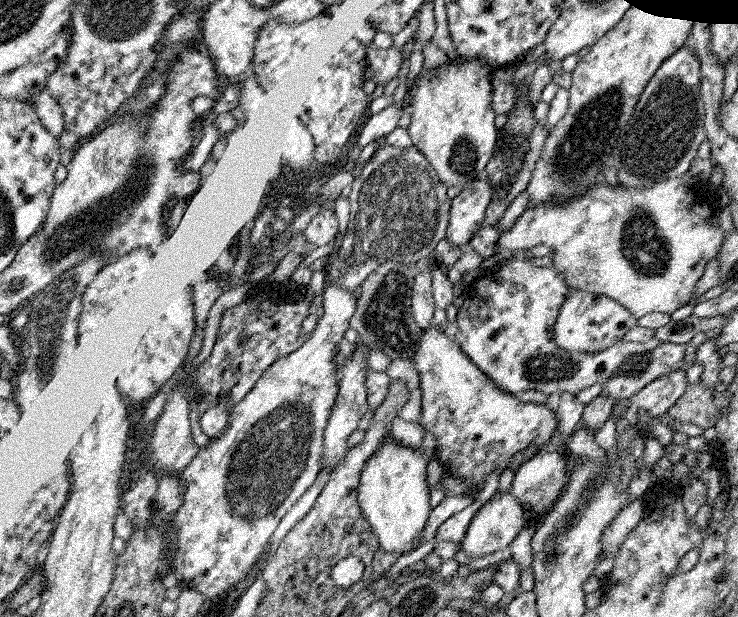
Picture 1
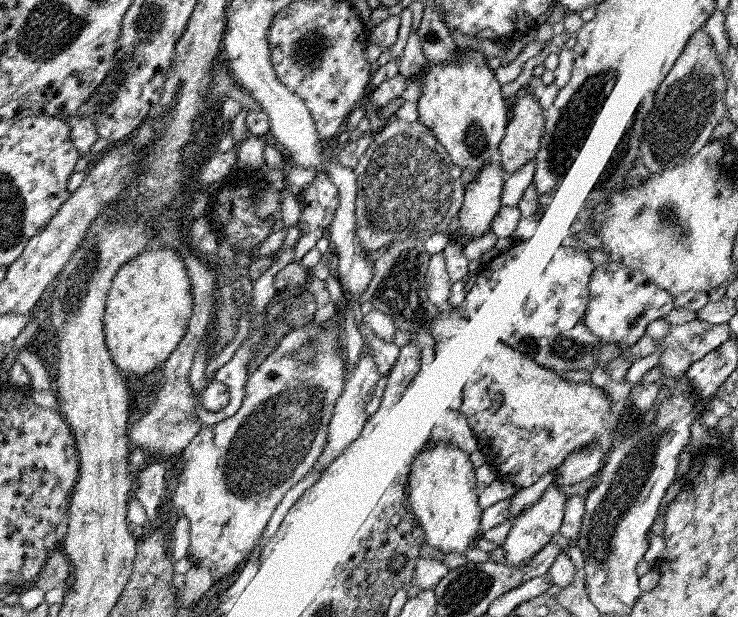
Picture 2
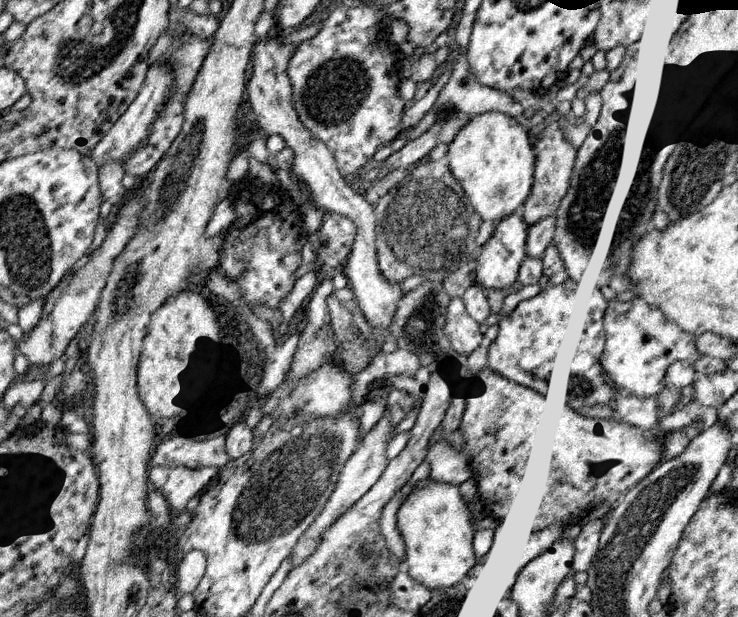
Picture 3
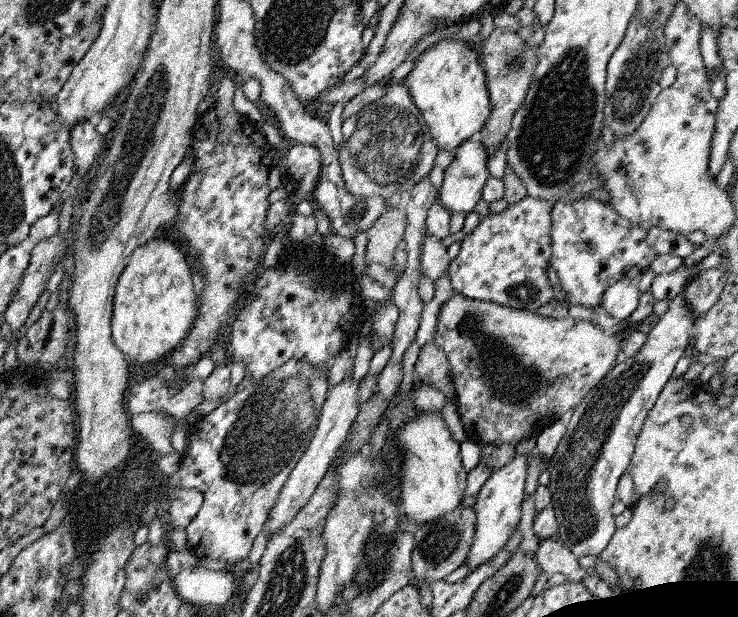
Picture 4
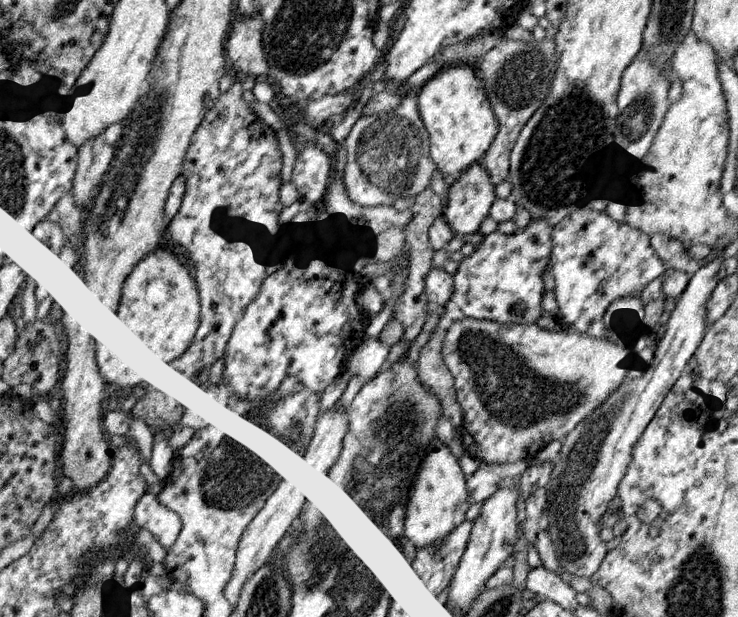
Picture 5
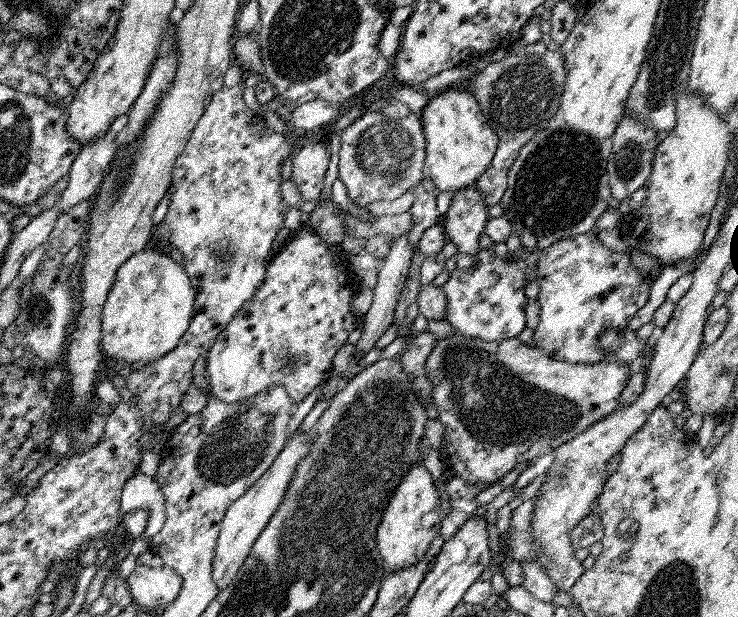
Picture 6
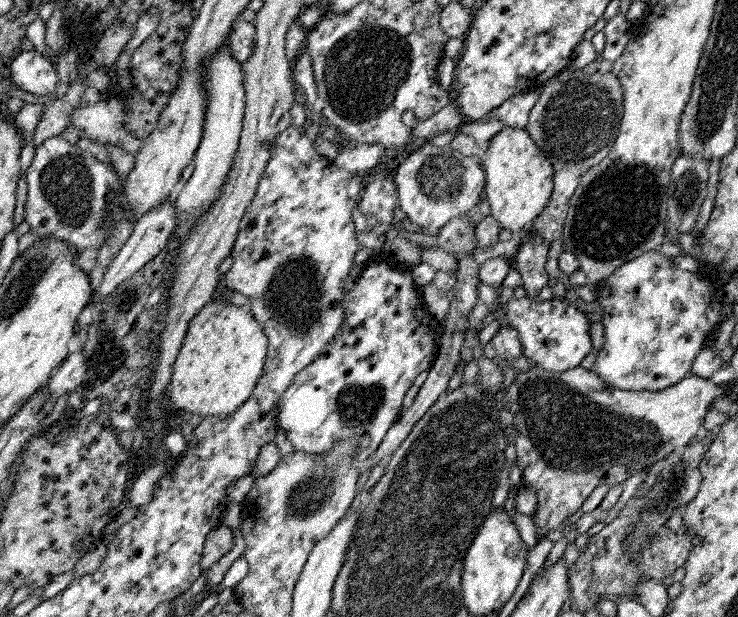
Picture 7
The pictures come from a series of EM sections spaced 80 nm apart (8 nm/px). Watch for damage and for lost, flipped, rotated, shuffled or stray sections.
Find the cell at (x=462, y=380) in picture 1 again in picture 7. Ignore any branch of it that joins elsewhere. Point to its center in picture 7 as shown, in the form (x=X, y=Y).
(x=574, y=433)

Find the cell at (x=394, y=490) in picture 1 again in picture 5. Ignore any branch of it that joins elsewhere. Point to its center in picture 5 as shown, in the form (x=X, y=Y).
(x=440, y=502)

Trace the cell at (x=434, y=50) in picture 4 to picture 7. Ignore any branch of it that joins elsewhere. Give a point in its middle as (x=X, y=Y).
(x=522, y=181)

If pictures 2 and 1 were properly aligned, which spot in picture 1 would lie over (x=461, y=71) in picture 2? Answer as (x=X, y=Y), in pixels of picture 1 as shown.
(x=458, y=98)

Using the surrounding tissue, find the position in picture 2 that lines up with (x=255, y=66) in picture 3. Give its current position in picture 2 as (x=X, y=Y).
(x=233, y=28)

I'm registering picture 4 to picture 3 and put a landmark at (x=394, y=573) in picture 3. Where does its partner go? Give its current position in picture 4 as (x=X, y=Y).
(x=387, y=500)

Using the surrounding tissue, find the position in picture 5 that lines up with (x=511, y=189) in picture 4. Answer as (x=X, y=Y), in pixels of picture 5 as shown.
(x=513, y=205)

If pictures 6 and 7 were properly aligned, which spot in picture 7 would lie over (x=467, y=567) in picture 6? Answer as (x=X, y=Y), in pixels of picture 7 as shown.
(x=551, y=597)

